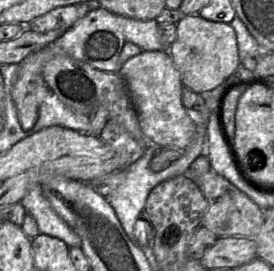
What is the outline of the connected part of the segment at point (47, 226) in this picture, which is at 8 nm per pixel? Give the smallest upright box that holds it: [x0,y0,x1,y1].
[20,185,81,248]

